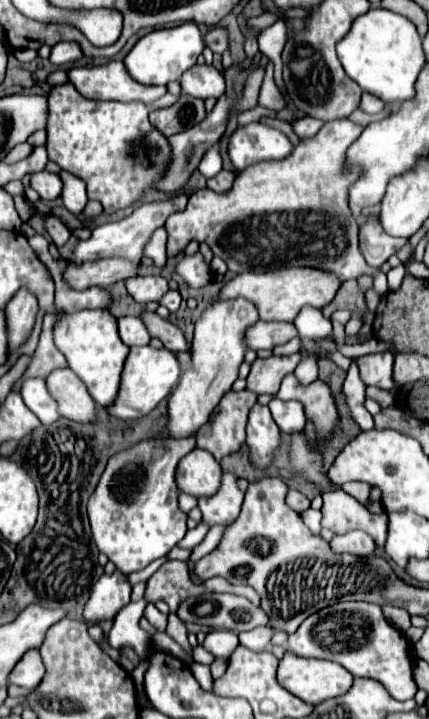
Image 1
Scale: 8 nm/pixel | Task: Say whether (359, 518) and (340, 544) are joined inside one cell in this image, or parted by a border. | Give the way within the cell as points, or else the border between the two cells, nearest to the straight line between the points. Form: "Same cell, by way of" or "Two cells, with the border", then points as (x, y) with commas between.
Two cells, with the border (331, 535), (342, 535), (355, 529), (366, 531), (375, 541), (377, 553)

